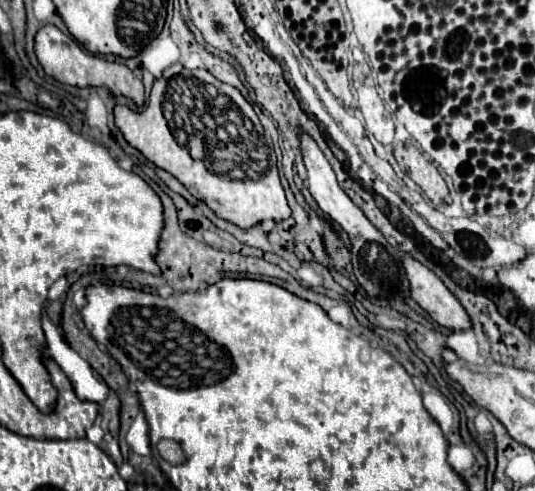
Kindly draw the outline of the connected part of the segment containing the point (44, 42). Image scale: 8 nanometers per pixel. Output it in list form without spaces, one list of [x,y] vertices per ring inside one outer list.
[[[43,25],[35,33],[35,55],[41,63],[41,67],[45,69],[45,73],[49,77],[57,79],[59,83],[67,83],[67,85],[75,85],[75,87],[109,87],[115,95],[125,95],[125,97],[133,99],[137,105],[143,105],[143,99],[145,99],[143,83],[129,67],[83,51],[71,35],[65,35],[55,25]]]

